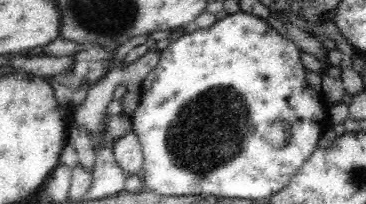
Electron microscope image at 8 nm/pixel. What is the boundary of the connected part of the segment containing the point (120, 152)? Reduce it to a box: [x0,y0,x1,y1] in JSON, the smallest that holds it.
[113,129,142,177]

